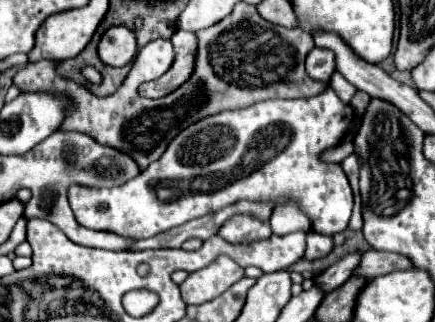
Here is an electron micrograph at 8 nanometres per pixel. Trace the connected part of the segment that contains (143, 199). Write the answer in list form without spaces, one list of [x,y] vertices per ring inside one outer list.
[[[331,87],[307,99],[271,99],[255,103],[247,109],[221,111],[183,129],[171,141],[163,157],[159,161],[153,161],[145,171],[139,173],[139,177],[133,177],[125,185],[111,189],[73,185],[69,189],[69,203],[77,223],[87,229],[115,231],[123,237],[147,239],[171,227],[183,225],[195,217],[215,213],[237,201],[269,201],[273,207],[281,207],[293,201],[299,211],[307,213],[311,219],[311,229],[315,233],[331,237],[339,231],[345,231],[351,217],[353,193],[341,163],[327,163],[321,159],[321,155],[323,151],[333,149],[343,141],[353,119],[353,107],[343,103]]]

